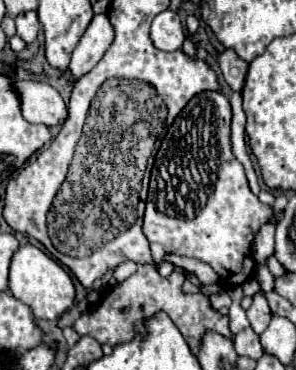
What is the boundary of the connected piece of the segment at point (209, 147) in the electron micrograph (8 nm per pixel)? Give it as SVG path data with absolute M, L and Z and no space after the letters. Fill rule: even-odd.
M203 91L195 95L183 111L175 117L167 131L151 171L147 207L143 217L143 233L151 243L161 243L165 253L175 253L183 257L199 259L215 269L221 287L237 287L251 279L255 271L255 261L251 257L251 245L261 225L265 225L273 207L265 205L251 193L245 177L243 165L231 153L229 131L231 129L231 107L229 99L217 91Z

